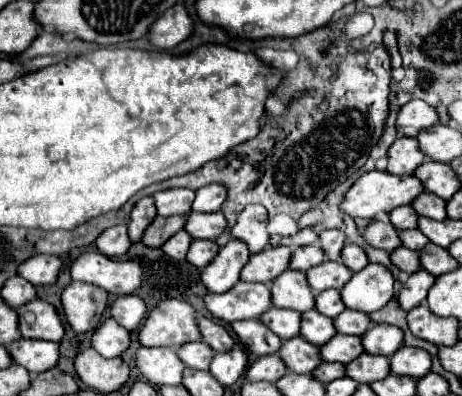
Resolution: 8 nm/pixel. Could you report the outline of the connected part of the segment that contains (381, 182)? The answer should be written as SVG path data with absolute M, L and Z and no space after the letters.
M370 171L370 173L364 173L362 177L358 177L356 183L346 191L340 207L342 207L342 213L346 213L350 217L372 219L380 211L390 213L392 209L396 209L400 205L410 205L422 191L424 191L424 187L414 175L398 177L398 175L390 175L388 171Z

